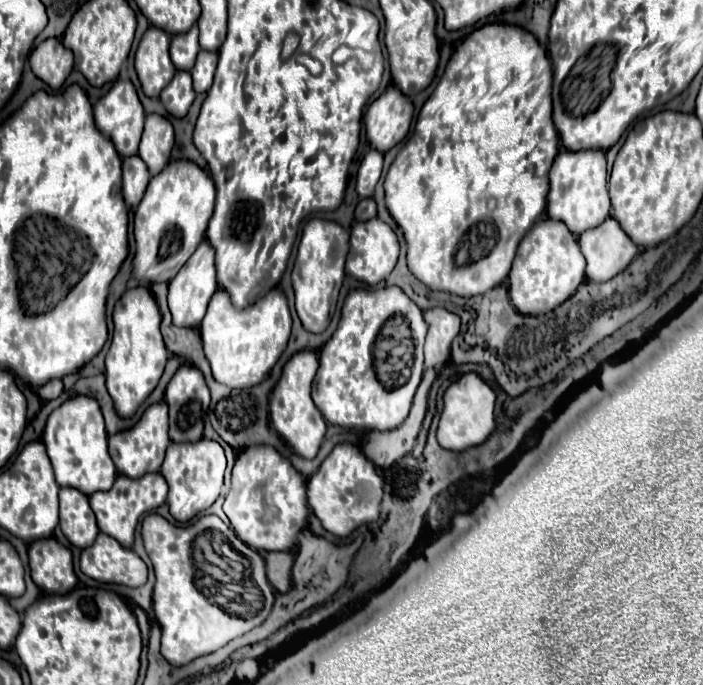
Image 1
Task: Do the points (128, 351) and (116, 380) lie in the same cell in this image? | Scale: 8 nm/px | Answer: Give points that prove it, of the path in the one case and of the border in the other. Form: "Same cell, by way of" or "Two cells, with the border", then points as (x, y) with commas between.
Same cell, by way of (120, 363), (121, 380)

